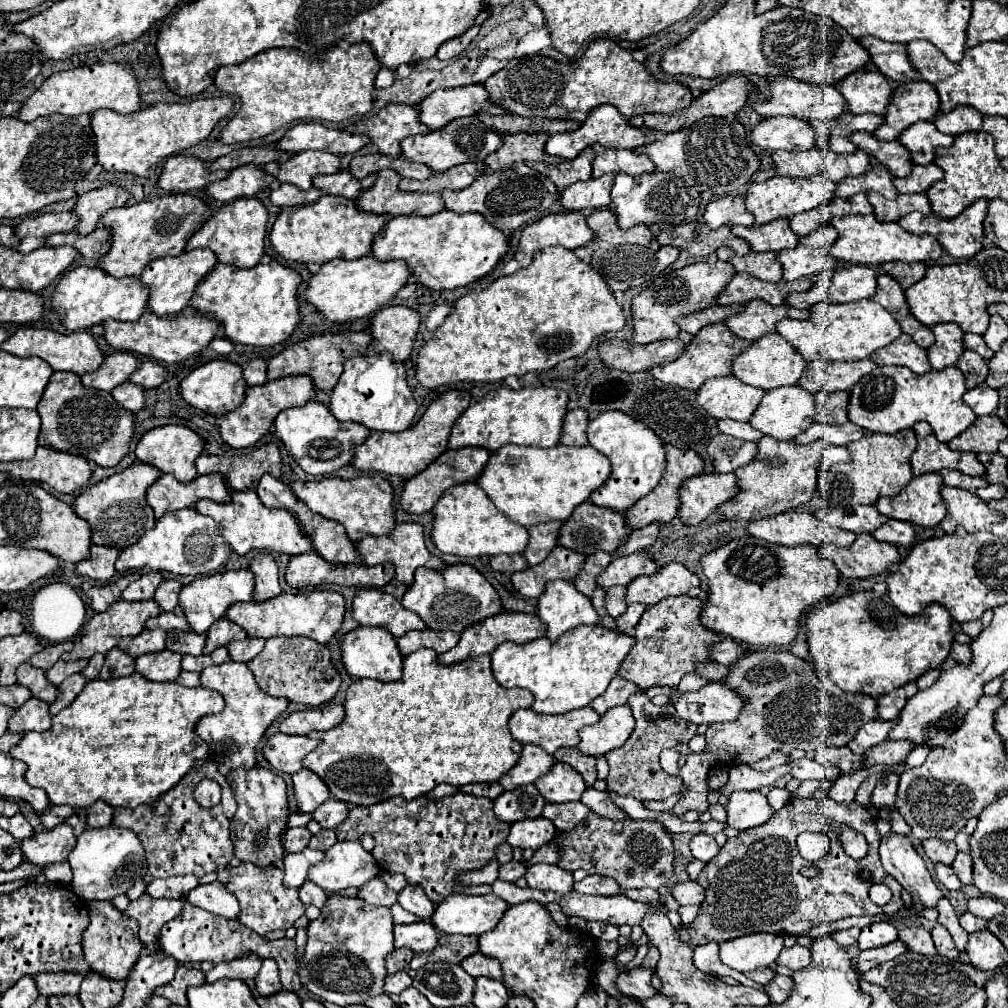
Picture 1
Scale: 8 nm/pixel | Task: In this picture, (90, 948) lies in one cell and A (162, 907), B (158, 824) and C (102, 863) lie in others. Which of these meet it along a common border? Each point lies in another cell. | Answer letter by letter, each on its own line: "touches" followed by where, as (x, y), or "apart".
A: touches (138, 929)
B: apart
C: touches (100, 900)

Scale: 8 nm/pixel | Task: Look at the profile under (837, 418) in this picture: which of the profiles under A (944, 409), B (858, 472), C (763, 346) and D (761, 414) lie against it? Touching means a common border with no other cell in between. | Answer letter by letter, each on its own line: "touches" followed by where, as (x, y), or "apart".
A: touches (847, 406)
B: apart
C: apart
D: touches (815, 408)

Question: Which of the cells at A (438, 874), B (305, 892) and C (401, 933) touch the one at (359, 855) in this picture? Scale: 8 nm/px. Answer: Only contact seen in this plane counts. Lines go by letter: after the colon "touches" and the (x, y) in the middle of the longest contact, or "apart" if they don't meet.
A: touches (376, 860)
B: touches (318, 885)
C: apart

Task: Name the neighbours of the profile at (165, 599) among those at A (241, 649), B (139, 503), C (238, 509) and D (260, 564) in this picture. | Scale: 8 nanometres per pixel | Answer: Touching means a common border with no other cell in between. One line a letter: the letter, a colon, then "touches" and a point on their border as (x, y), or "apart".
A: apart
B: apart
C: apart
D: apart

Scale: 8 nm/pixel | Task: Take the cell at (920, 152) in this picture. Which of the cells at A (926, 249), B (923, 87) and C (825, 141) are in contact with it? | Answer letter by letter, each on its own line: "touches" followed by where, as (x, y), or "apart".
A: apart
B: touches (913, 124)
C: apart

